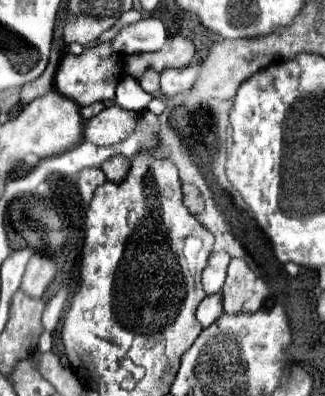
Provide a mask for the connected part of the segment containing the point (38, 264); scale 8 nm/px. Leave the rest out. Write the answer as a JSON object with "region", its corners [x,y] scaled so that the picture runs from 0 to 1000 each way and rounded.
{"region":[[[105,636],[105,646],[92,652],[92,662],[80,672],[74,702],[68,702],[68,732],[86,747],[123,753],[142,737],[148,717],[166,707],[166,697],[172,697],[172,662],[166,662],[166,652]]]}

